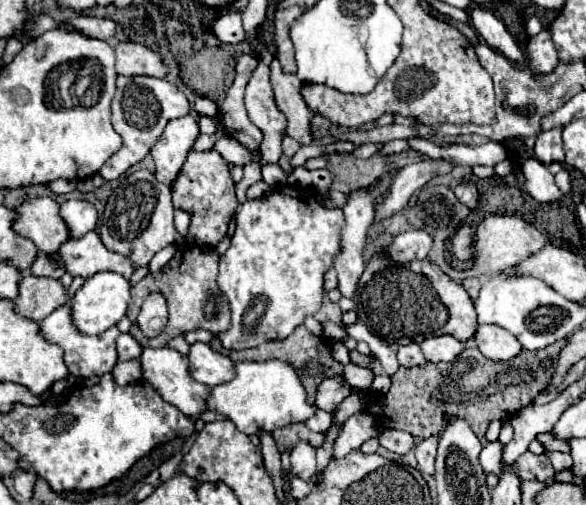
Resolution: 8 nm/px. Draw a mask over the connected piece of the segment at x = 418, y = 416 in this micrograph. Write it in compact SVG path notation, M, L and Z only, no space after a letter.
M563 338L543 350L521 350L507 362L493 362L489 358L483 358L477 348L465 348L453 362L427 362L425 366L411 368L401 366L393 374L393 386L383 400L361 400L359 394L351 394L337 406L335 418L339 424L343 424L357 412L369 412L373 418L377 418L375 422L379 428L395 428L405 430L415 438L429 438L443 432L443 418L445 414L451 414L467 420L471 430L483 438L491 420L515 416L523 406L531 404L535 396L547 388L555 374L559 352L565 344L567 340Z

